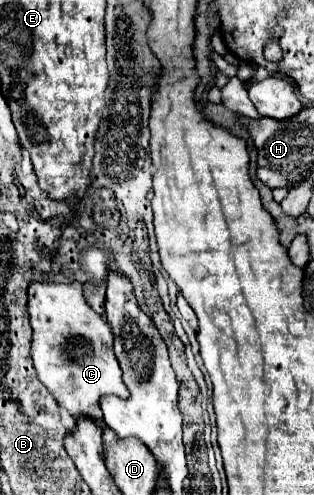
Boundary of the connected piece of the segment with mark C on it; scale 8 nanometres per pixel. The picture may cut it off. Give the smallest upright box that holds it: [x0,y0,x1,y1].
[28,282,130,420]

